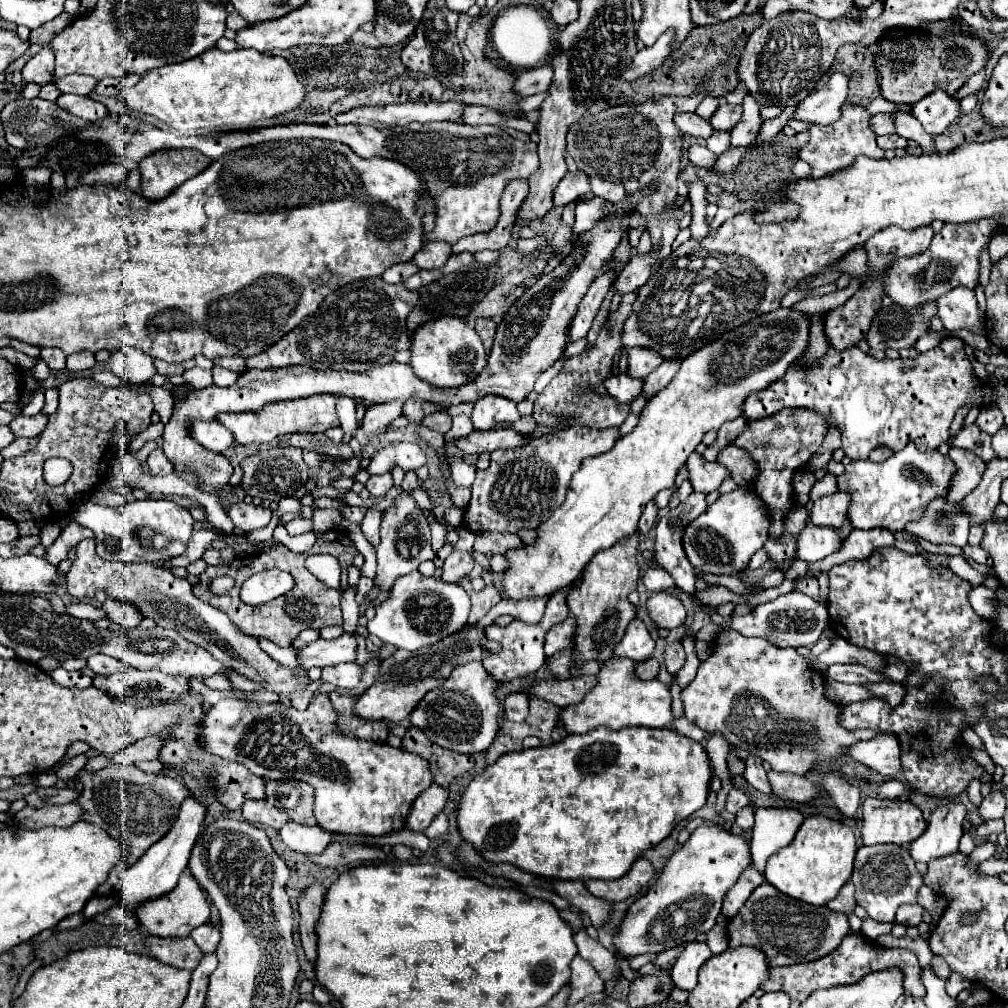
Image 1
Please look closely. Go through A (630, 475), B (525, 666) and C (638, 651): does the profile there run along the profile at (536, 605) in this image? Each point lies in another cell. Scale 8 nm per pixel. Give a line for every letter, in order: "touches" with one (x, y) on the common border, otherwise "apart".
A: touches (527, 597)
B: touches (539, 620)
C: apart

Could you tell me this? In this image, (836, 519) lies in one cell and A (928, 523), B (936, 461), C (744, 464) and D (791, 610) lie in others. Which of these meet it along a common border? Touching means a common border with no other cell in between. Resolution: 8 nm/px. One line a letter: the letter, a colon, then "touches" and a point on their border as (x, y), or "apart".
A: apart
B: touches (850, 500)
C: apart
D: apart

